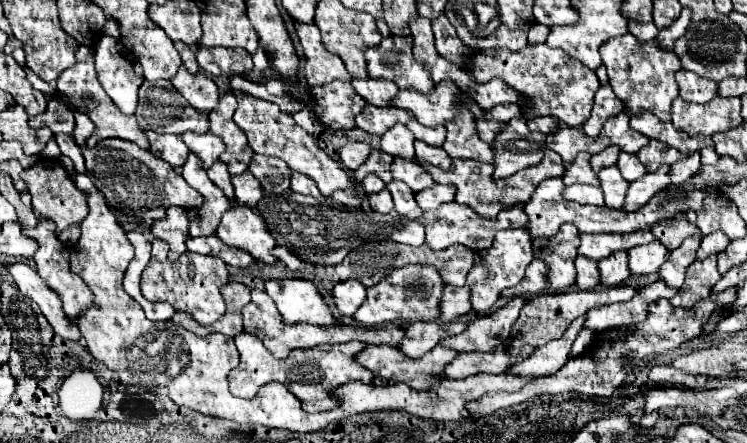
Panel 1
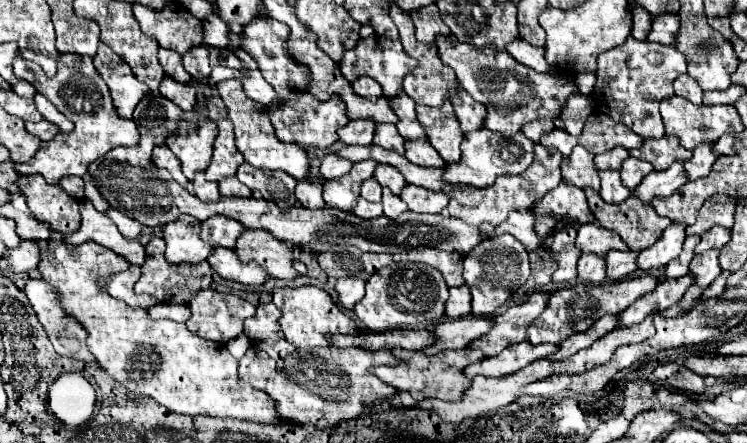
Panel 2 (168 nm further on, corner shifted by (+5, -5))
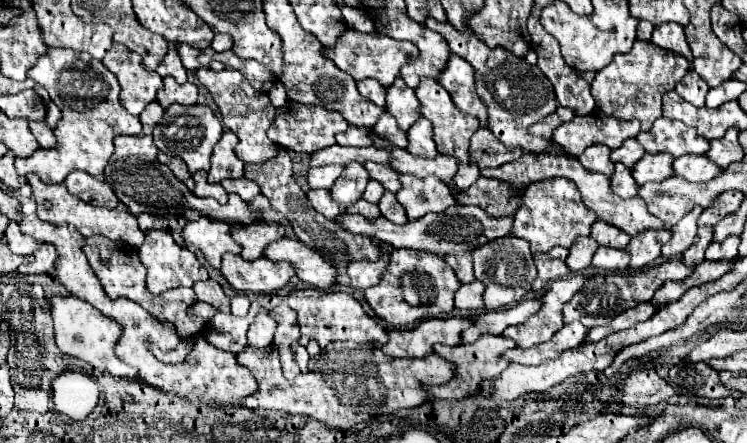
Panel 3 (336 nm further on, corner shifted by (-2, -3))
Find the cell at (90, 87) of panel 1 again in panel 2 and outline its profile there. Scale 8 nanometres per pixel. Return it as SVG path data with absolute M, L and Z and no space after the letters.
M61 54L59 70L55 78L47 78L39 66L33 62L23 62L21 58L15 60L13 72L19 80L27 80L41 92L59 112L63 112L75 128L71 132L59 132L51 142L45 142L31 160L23 164L15 164L15 172L21 176L41 174L47 182L57 184L63 176L85 176L87 168L93 160L101 158L115 146L135 146L139 142L139 130L133 120L119 118L115 114L115 106L111 102L111 92L103 82L101 74L93 66L93 58L79 56L79 54Z

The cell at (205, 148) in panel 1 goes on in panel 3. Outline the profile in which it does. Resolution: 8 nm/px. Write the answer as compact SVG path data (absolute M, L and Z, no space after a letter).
M172 104L170 108L166 108L162 120L158 122L158 128L154 130L154 144L164 154L180 156L188 164L188 170L194 174L196 170L210 168L210 154L212 154L216 140L222 136L222 132L224 132L222 122L216 118L216 114L208 106Z

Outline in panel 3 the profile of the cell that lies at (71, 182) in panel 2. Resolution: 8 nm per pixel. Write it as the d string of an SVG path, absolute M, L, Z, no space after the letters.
M76 170L76 172L68 174L64 184L70 192L74 192L74 196L78 196L80 200L84 200L88 204L98 204L98 206L106 206L106 208L114 208L118 204L118 198L112 192L110 184L106 184L104 180L100 180L96 176L90 176L88 172Z

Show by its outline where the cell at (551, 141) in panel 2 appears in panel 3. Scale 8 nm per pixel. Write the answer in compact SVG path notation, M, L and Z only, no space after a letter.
M592 112L590 116L576 116L574 120L560 124L552 140L558 142L570 156L580 156L590 144L606 144L610 150L620 148L624 140L640 134L638 120L618 120L614 116L602 116Z

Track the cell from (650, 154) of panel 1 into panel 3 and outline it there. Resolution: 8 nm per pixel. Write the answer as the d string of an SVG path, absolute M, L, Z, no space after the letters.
M658 118L654 128L650 132L640 132L636 140L648 154L666 152L672 158L680 158L684 154L704 154L708 148L708 140L702 140L694 128L670 118Z

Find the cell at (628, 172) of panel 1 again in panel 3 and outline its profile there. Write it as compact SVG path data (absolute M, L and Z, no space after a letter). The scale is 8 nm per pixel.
M644 154L642 160L638 160L632 168L634 180L642 186L646 182L662 182L670 176L670 164L672 156L666 154Z

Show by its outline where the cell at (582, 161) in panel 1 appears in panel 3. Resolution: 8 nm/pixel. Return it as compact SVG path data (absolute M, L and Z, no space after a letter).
M592 144L592 146L588 146L578 156L578 160L590 172L600 172L600 174L604 174L608 178L614 172L614 164L610 162L610 150L604 144Z

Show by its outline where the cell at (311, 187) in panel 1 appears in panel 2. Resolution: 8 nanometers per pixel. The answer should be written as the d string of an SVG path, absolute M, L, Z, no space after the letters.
M297 182L295 196L299 198L299 202L301 202L303 208L311 208L311 210L325 208L325 202L323 202L323 196L321 196L319 188L321 186L313 184L313 182Z

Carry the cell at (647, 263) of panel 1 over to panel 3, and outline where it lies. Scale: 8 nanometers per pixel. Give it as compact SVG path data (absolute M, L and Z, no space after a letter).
M702 208L690 210L676 226L670 228L672 238L662 246L662 256L680 256L696 238L696 220L702 214Z

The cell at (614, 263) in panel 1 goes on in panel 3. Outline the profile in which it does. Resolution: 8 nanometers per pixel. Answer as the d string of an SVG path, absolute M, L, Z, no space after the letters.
M658 230L658 232L642 232L638 236L634 236L628 246L626 252L630 254L630 270L640 270L644 266L648 266L650 262L654 262L660 256L660 248L662 242L670 240L670 232L668 230Z

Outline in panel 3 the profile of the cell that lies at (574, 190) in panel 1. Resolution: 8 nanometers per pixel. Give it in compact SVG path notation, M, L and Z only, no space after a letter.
M546 178L546 180L534 182L526 188L522 208L518 208L518 212L514 214L512 236L528 240L532 252L546 252L554 246L570 248L570 244L578 236L590 234L594 220L596 220L596 214L590 208L586 208L586 204L582 202L582 196L572 180Z

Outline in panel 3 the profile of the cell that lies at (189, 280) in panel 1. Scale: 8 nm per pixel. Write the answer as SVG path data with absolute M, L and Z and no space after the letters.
M150 230L146 234L146 242L142 244L142 248L138 248L138 252L142 256L142 264L148 268L146 286L152 294L160 294L164 290L178 288L178 286L190 288L196 280L208 280L208 272L198 262L196 254L190 252L188 248L184 248L184 246L178 246L166 230Z

